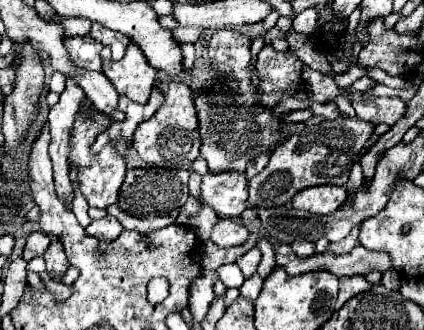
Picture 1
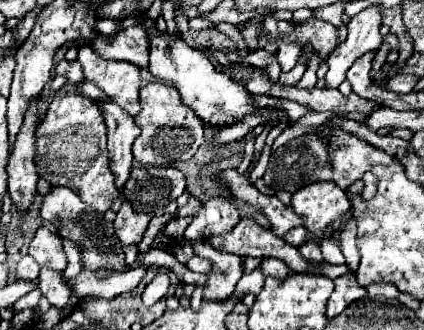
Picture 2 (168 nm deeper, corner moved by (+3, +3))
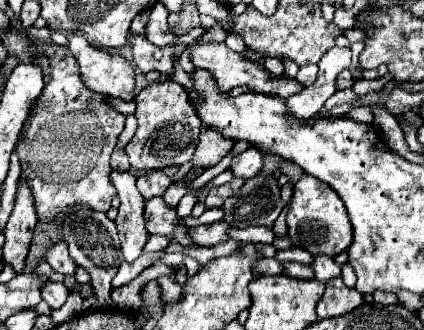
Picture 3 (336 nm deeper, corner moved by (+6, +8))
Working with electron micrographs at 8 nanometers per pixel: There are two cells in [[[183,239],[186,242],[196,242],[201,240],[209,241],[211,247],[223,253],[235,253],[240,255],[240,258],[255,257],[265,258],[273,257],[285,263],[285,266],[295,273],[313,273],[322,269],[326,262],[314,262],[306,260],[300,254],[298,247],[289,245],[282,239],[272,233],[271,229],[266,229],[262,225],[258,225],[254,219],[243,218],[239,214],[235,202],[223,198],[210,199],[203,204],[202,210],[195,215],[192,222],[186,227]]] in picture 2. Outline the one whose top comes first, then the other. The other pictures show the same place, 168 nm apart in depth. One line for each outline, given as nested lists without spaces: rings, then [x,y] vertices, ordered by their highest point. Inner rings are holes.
[[[223,198],[210,199],[186,227],[186,242],[207,240],[209,237],[228,233],[241,220],[235,202]]]
[[[243,218],[239,221],[236,227],[229,230],[228,233],[221,235],[215,235],[207,239],[211,247],[216,250],[223,251],[223,253],[235,253],[235,255],[240,255],[240,258],[244,257],[255,257],[255,258],[265,258],[273,257],[279,259],[285,263],[285,266],[291,269],[291,272],[295,273],[313,273],[322,269],[326,262],[322,260],[321,262],[314,262],[306,260],[302,254],[300,254],[298,247],[293,247],[289,245],[282,239],[272,233],[271,229],[266,229],[262,225],[258,225],[254,219]]]

